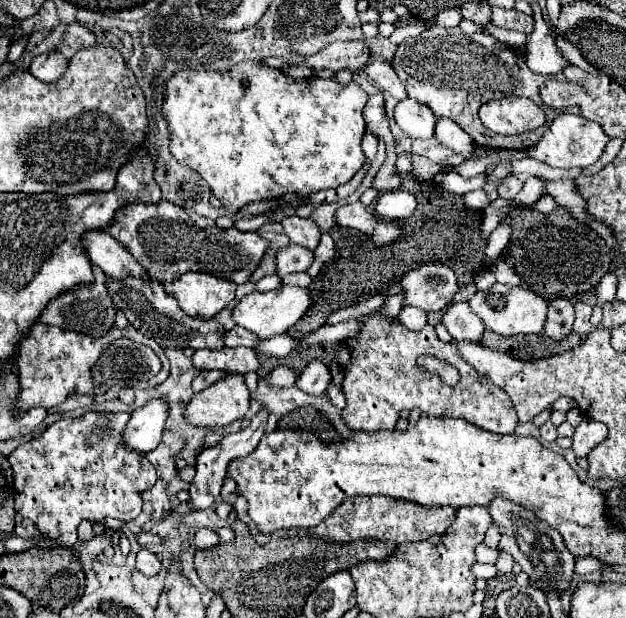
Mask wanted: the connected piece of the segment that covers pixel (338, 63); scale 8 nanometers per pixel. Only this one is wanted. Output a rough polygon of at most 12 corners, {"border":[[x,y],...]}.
{"border":[[365,40],[333,42],[299,60],[311,70],[357,70],[371,50]]}

